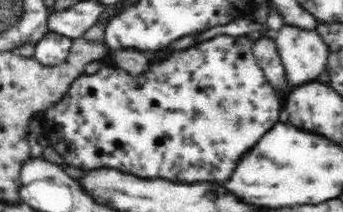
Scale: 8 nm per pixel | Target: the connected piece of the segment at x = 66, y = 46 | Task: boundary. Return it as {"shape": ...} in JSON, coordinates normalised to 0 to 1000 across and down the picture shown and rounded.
{"shape":[[[146,146],[96,226],[93,269],[137,316],[175,311],[204,264],[216,184],[163,146]]]}

